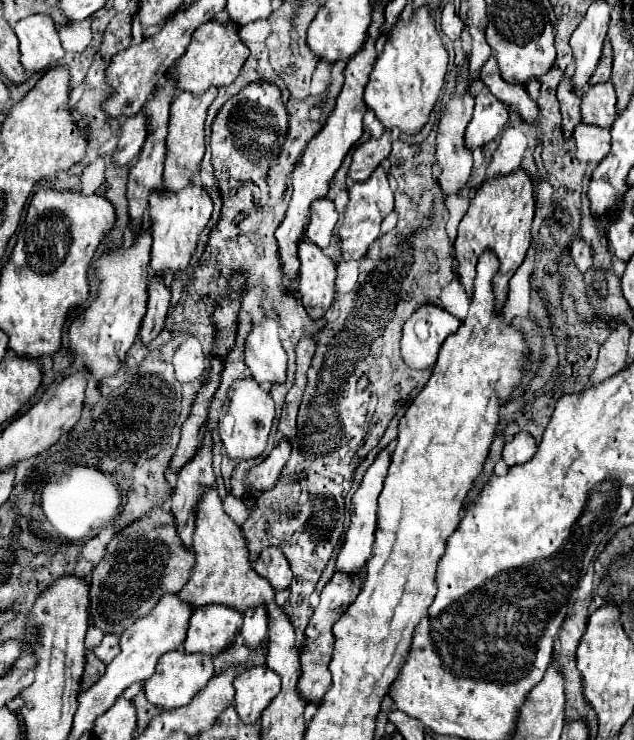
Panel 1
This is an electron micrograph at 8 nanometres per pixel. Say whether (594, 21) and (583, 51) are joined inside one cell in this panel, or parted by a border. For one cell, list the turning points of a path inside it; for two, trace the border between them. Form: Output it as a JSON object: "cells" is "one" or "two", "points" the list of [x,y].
{"cells":"one","points":[[597,32]]}

